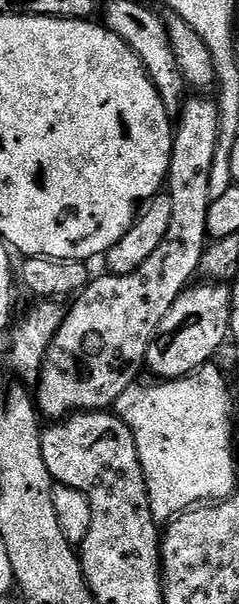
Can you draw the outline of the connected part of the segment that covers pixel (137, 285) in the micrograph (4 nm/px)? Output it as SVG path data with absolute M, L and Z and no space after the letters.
M211 96L191 97L184 101L181 117L173 130L175 143L171 149L171 167L165 183L165 192L171 197L171 215L165 240L157 244L157 252L153 252L153 256L149 256L149 260L145 260L145 264L141 264L137 272L128 274L103 272L100 278L99 275L92 277L87 287L79 291L77 297L70 303L71 310L69 306L57 336L51 341L51 347L47 349L47 360L43 363L37 379L39 385L37 409L44 419L62 420L89 410L110 411L121 396L121 392L136 385L140 377L138 374L144 373L149 344L159 333L161 320L165 320L165 312L169 312L169 308L173 308L173 304L181 297L184 290L192 285L191 277L199 274L201 256L209 241L207 221L209 204L212 200L209 180L213 173L213 156L217 156L219 147L219 103Z

